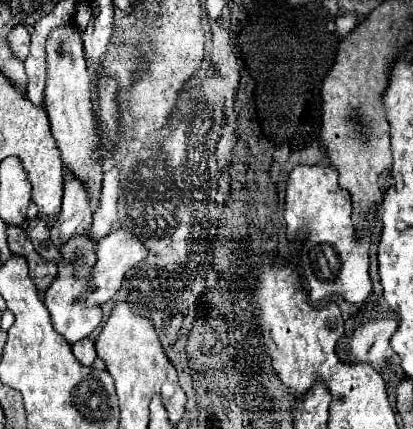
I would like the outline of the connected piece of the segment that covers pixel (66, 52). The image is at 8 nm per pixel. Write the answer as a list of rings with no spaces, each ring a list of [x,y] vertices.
[[[61,24],[57,26],[49,38],[47,38],[47,84],[45,84],[45,98],[43,98],[43,106],[47,110],[49,122],[51,122],[51,132],[53,138],[59,144],[59,152],[61,152],[61,160],[63,164],[73,170],[73,174],[77,178],[83,180],[83,184],[89,190],[91,196],[91,208],[97,208],[97,196],[101,192],[101,180],[103,180],[103,170],[101,170],[101,162],[99,162],[99,154],[97,154],[97,136],[95,136],[95,118],[93,118],[93,106],[91,106],[91,90],[89,90],[89,70],[85,64],[85,52],[83,52],[83,40],[81,40],[81,32],[73,26],[73,24]]]

